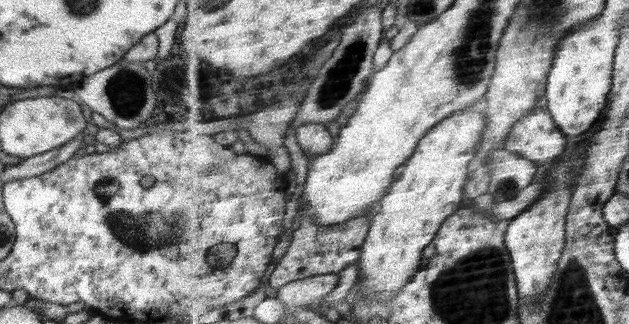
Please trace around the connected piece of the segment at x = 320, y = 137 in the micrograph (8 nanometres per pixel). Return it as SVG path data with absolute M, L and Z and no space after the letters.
M306 123L296 130L296 135L310 159L330 152L336 141L325 123Z

